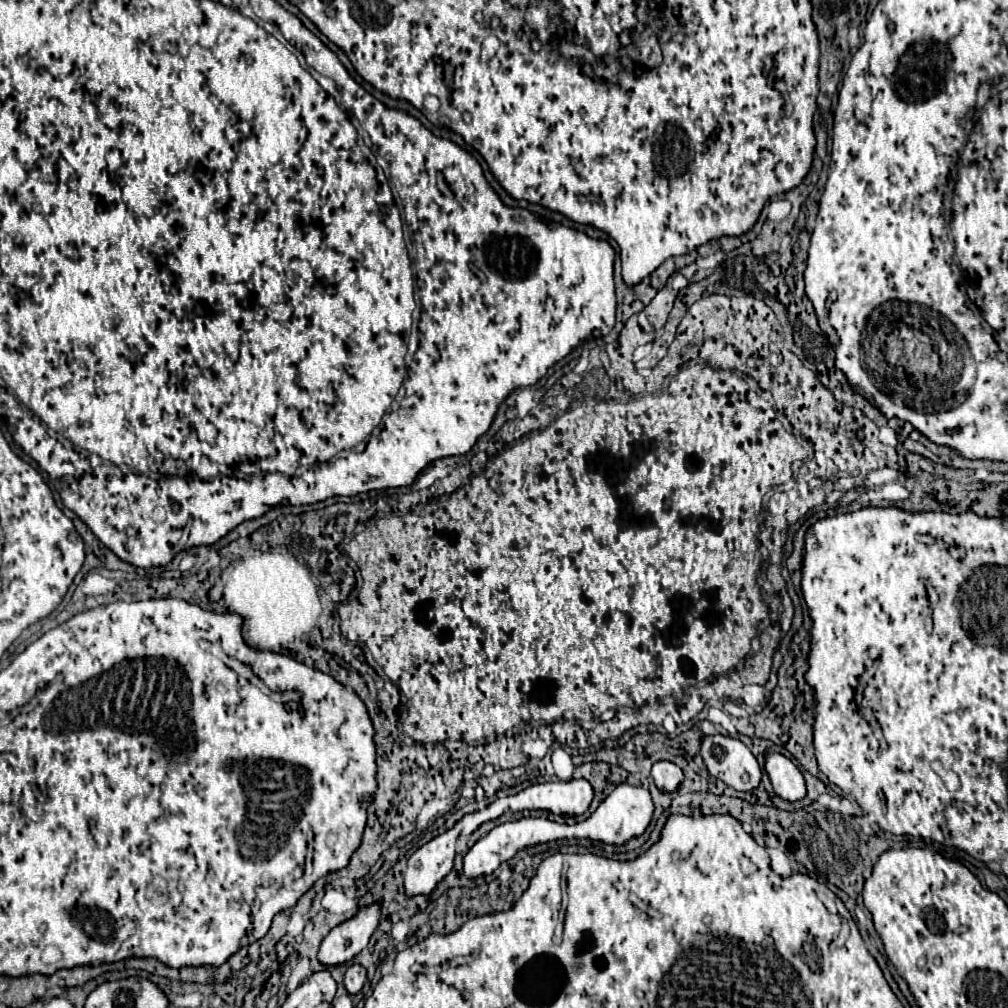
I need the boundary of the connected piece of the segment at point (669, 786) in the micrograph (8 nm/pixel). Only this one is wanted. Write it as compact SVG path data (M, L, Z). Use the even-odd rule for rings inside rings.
M659 760L651 768L651 776L655 780L655 786L661 792L675 792L683 780L683 772L677 764L669 760Z

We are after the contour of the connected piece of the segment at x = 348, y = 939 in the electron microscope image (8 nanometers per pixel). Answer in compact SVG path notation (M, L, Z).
M379 902L361 906L353 918L331 928L331 932L323 938L319 948L319 962L331 966L353 960L353 956L367 946L379 920L381 920Z

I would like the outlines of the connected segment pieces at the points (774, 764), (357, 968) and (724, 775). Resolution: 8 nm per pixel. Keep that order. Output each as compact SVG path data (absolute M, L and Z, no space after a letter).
M765 752L765 772L777 796L795 802L805 796L805 780L801 770L783 754Z
M351 964L351 966L347 968L347 972L345 972L345 978L343 978L345 988L347 988L349 994L361 992L365 980L367 980L367 976L365 976L365 968L363 968L361 964Z
M701 736L701 756L711 776L735 790L753 790L761 782L761 768L751 750L731 736Z

